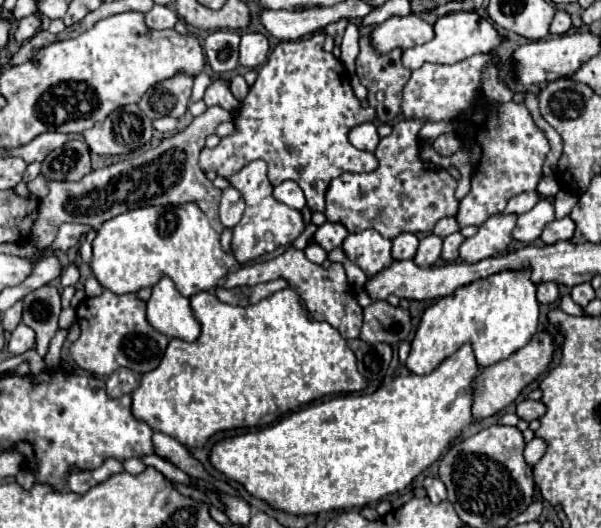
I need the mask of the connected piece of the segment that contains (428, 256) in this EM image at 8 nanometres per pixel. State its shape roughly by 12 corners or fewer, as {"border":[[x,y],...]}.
{"border":[[427,234],[415,254],[417,266],[433,266],[441,256],[443,238]]}

